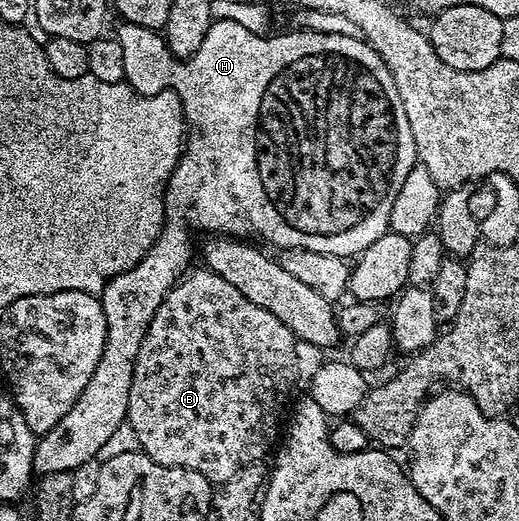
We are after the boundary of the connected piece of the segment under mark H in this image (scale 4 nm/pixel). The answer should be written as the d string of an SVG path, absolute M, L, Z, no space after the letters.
M218 18L212 19L209 30L205 34L204 40L201 42L201 47L197 49L197 54L190 56L188 60L182 62L175 59L175 56L167 48L167 42L156 29L142 28L136 24L126 22L120 23L117 38L121 42L121 51L125 57L125 74L123 75L127 87L132 88L139 96L156 96L159 92L173 91L179 96L179 106L183 114L186 127L191 127L191 137L189 135L185 140L185 147L180 151L179 160L175 164L175 169L171 172L170 178L167 180L167 187L163 194L162 205L162 223L159 230L159 237L153 242L153 246L145 254L145 258L141 258L141 262L137 262L135 268L125 270L121 274L117 274L114 278L104 286L101 293L103 309L105 310L105 326L107 333L105 334L105 350L101 350L101 362L97 362L97 370L93 370L93 378L89 378L89 386L85 386L85 390L81 390L81 398L77 398L77 402L73 402L73 406L69 410L69 414L65 414L65 418L61 418L61 422L57 422L57 426L53 426L53 430L42 433L38 437L35 446L35 457L33 458L33 469L40 477L49 475L50 472L69 472L77 466L81 466L81 462L89 462L98 457L101 446L105 446L105 441L112 436L113 430L117 430L117 426L125 423L127 418L127 407L129 406L129 386L133 380L133 366L137 362L137 350L141 350L141 342L145 338L145 334L149 330L149 322L153 318L153 314L157 314L157 310L161 306L161 302L169 294L169 290L176 282L192 267L191 264L191 228L208 228L208 233L211 234L239 234L239 231L244 228L245 231L255 231L261 239L267 244L272 244L278 250L286 250L289 248L300 248L302 252L305 250L317 250L317 254L337 254L344 258L358 257L359 253L364 252L373 242L377 242L377 238L381 238L389 231L391 223L391 211L393 210L393 202L397 198L397 194L401 190L401 186L405 186L405 178L409 178L409 170L413 170L417 166L417 157L415 155L415 143L413 142L413 130L409 130L409 118L405 118L405 106L401 106L401 94L397 94L397 86L393 82L393 74L387 69L387 64L377 54L377 50L373 50L366 40L358 35L347 36L343 32L313 32L310 30L302 30L303 32L283 32L280 36L267 36L268 34L260 34L245 30L245 26L241 26L241 22L233 22L232 20L221 20Z

